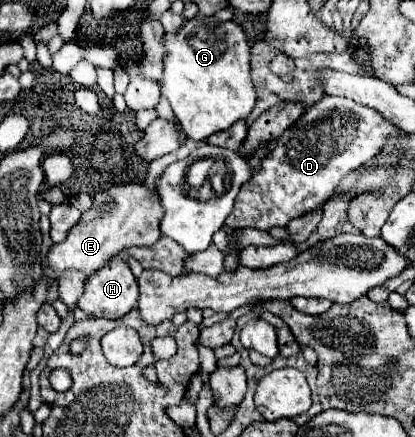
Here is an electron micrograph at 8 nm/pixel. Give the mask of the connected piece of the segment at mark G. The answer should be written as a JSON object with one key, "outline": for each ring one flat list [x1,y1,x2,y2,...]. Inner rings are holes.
{"outline":[[196,16,184,24,180,34,166,34,164,44,162,94,168,98,188,138,196,142,206,140,250,116,256,104,256,90,250,76,250,44,236,22]]}

